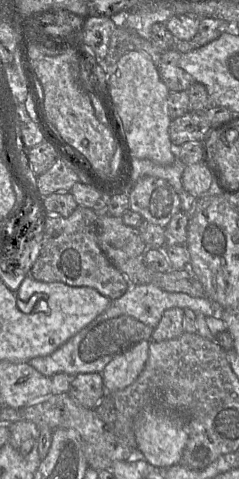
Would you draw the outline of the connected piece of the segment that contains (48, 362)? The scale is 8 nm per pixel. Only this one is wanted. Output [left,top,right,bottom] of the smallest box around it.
[28,282,213,377]

